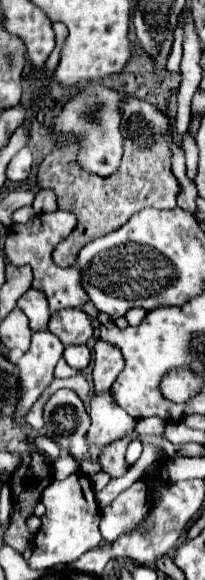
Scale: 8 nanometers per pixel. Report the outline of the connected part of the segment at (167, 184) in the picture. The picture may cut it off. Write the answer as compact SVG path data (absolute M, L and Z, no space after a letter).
M127 98L121 108L121 120L125 150L119 170L111 176L101 178L93 172L83 172L77 162L79 145L73 136L66 148L53 150L37 168L37 186L53 190L57 194L57 206L77 216L77 228L53 252L53 262L57 266L71 266L77 260L79 248L95 238L119 230L137 210L145 206L175 208L179 182L171 170L173 152L167 144L167 136L171 132L169 118L145 100Z

